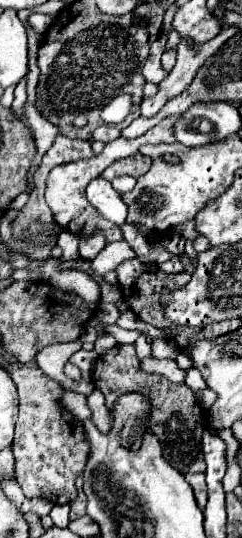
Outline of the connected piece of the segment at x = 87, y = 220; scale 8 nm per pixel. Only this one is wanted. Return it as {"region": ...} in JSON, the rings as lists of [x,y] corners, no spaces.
{"region":[[[172,115],[164,121],[160,121],[154,129],[150,129],[148,133],[144,133],[142,137],[138,139],[124,139],[124,137],[118,137],[116,141],[110,141],[104,151],[100,155],[92,155],[92,157],[86,157],[86,159],[80,159],[76,163],[66,163],[66,165],[58,165],[50,171],[48,175],[48,187],[46,187],[46,203],[50,207],[50,211],[54,213],[54,219],[60,227],[64,227],[66,231],[72,231],[76,235],[90,235],[94,231],[104,231],[106,233],[106,241],[112,243],[112,241],[120,241],[122,239],[122,233],[120,233],[120,227],[118,225],[112,225],[110,221],[104,221],[104,217],[100,217],[100,213],[96,213],[96,209],[88,203],[86,199],[86,185],[96,179],[108,165],[112,165],[114,161],[118,159],[124,159],[130,155],[130,151],[138,151],[140,145],[144,143],[152,143],[152,145],[158,145],[158,143],[176,143],[176,137],[174,137],[174,123],[178,121],[178,115]]]}

